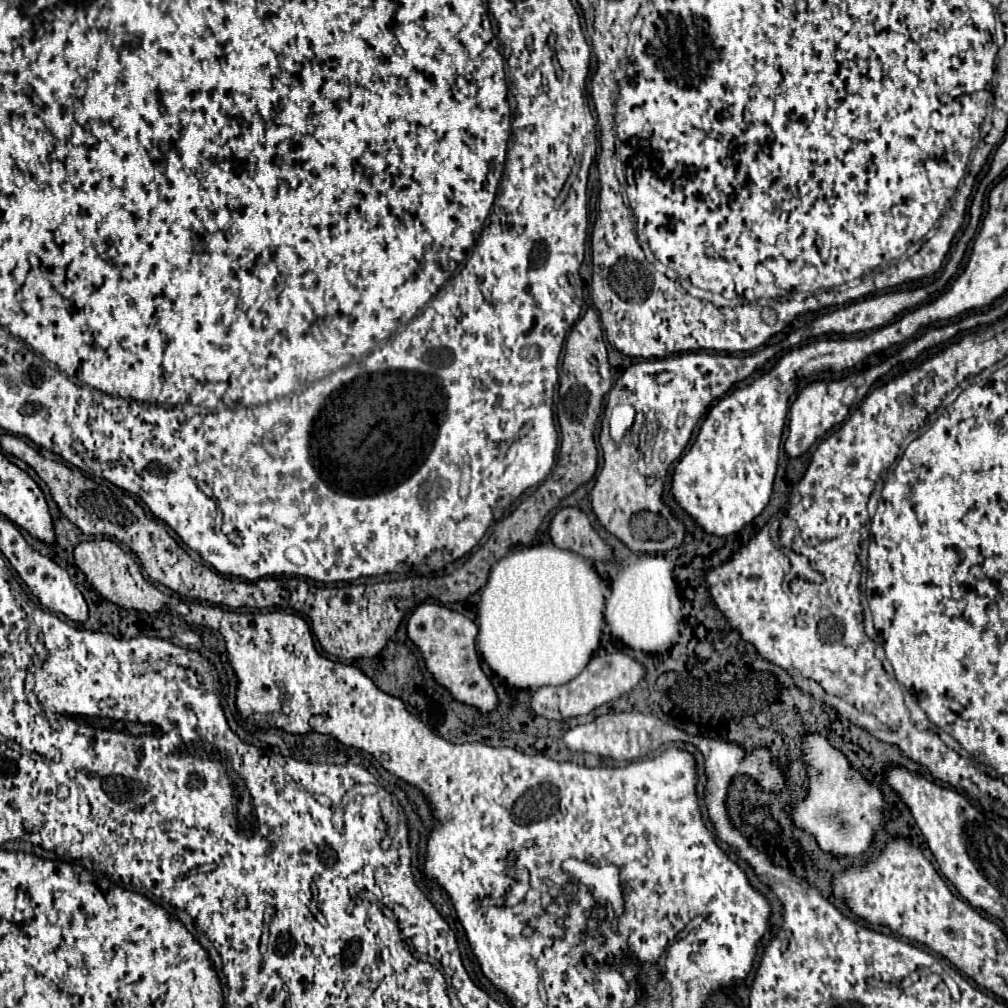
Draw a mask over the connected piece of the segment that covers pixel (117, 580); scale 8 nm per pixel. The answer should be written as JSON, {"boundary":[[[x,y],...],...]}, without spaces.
{"boundary":[[[84,541],[74,549],[73,556],[78,569],[86,576],[88,587],[94,589],[99,595],[104,595],[108,601],[120,605],[123,609],[138,612],[156,613],[168,607],[172,598],[165,595],[156,587],[150,585],[142,577],[140,565],[134,561],[132,555],[124,553],[114,541]]]}

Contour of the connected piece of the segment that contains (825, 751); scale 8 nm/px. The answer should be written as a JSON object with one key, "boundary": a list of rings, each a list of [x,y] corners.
{"boundary":[[[808,735],[802,739],[802,747],[808,759],[808,795],[798,807],[792,807],[794,821],[816,835],[824,851],[834,855],[860,855],[870,847],[872,837],[884,821],[882,791],[854,771],[848,759],[830,747],[826,737]]]}

